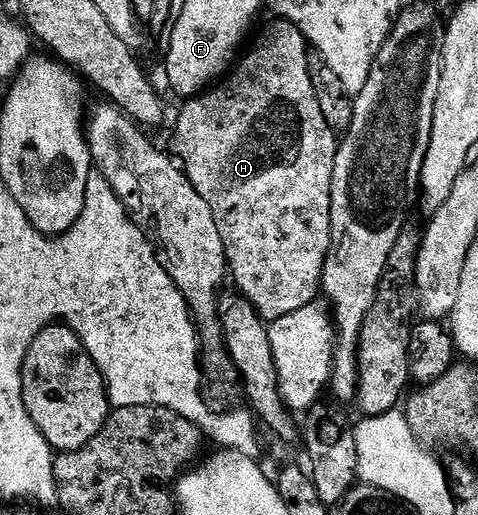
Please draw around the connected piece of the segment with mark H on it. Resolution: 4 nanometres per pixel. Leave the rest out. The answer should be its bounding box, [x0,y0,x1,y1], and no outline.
[176,19,338,323]

